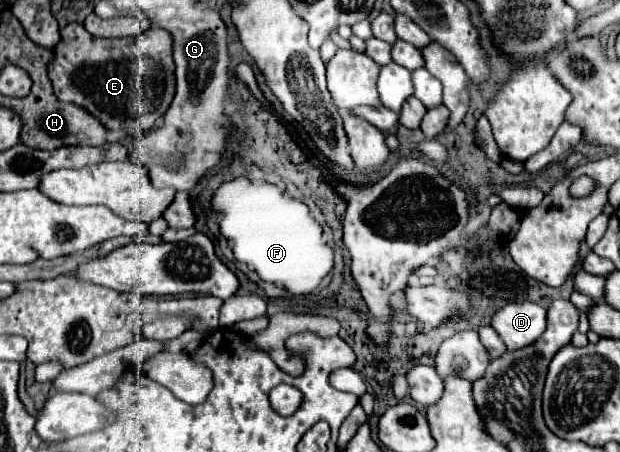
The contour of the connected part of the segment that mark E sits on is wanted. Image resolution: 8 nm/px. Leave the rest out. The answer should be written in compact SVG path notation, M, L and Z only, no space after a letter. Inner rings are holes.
M68 24L60 34L62 40L54 48L54 60L48 66L48 76L58 100L86 108L110 132L144 132L166 114L174 98L172 36L166 30L154 28L134 38L102 40L90 36L80 24ZM144 114L148 114L146 128L142 126Z

